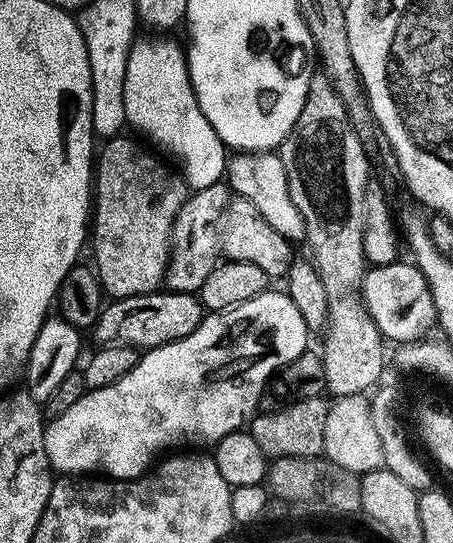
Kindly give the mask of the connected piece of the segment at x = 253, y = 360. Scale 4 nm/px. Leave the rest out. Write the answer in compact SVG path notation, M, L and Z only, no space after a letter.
M267 290L251 301L232 308L229 312L211 312L202 315L199 326L195 330L191 330L191 334L187 334L187 338L164 344L158 348L148 349L138 359L137 365L127 374L120 376L111 386L86 390L79 398L79 402L75 402L75 406L71 406L71 410L67 410L67 414L54 416L48 421L45 429L45 449L47 450L50 468L61 474L100 474L102 477L115 480L135 480L138 476L145 475L147 469L154 463L153 456L158 455L157 457L160 457L162 455L160 452L164 448L173 448L169 450L180 449L177 447L184 440L210 440L210 442L216 442L223 439L227 434L244 429L250 417L258 411L259 405L257 403L261 400L261 391L264 390L269 376L275 370L277 372L282 371L292 360L299 358L309 348L307 342L311 332L303 320L303 314L299 314L299 306L295 306L295 302L288 294L281 293L280 296L279 293L273 291Z

